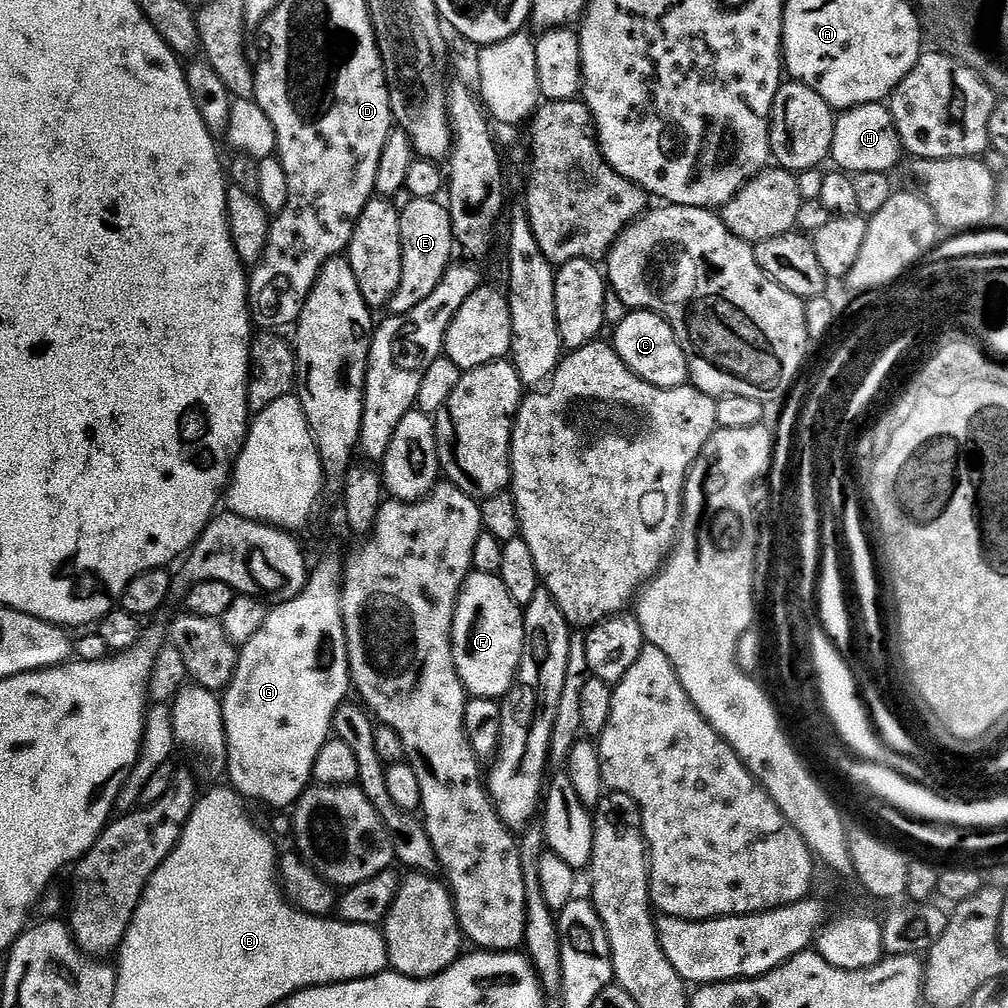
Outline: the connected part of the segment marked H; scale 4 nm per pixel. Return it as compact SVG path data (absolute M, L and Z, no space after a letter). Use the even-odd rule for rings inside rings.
M887 103L860 104L856 108L841 111L836 117L830 160L839 171L891 173L891 168L902 157L900 135L892 117L892 109Z

